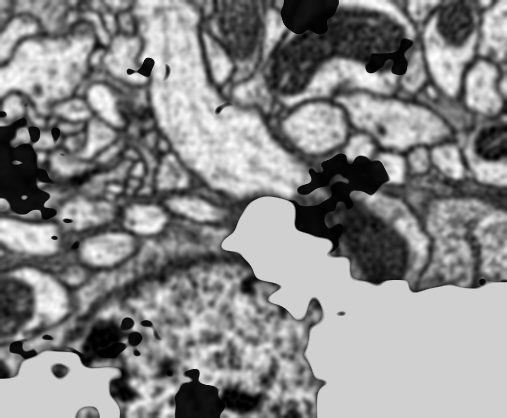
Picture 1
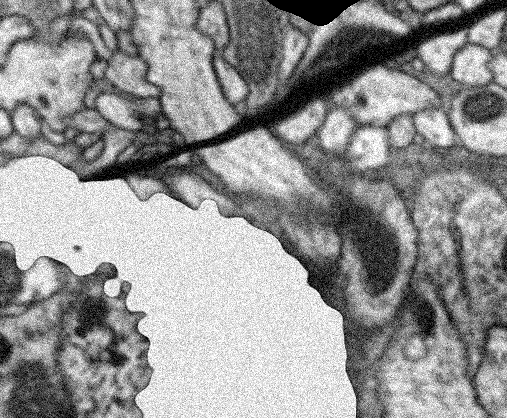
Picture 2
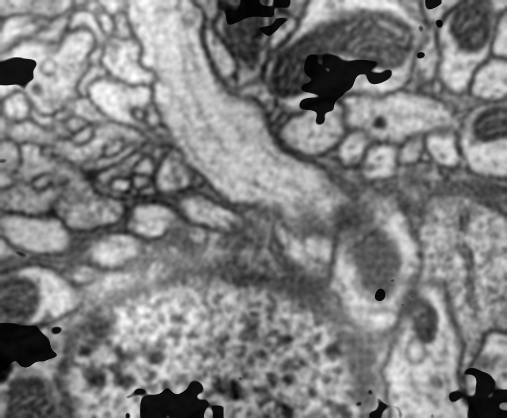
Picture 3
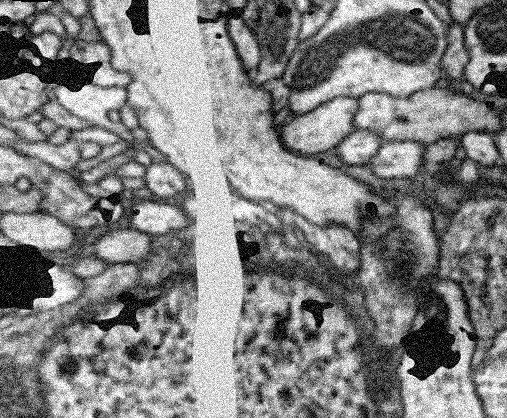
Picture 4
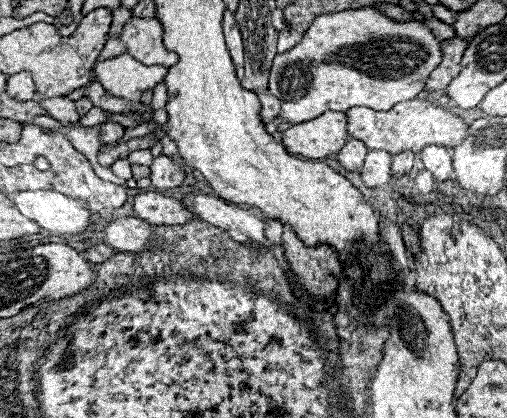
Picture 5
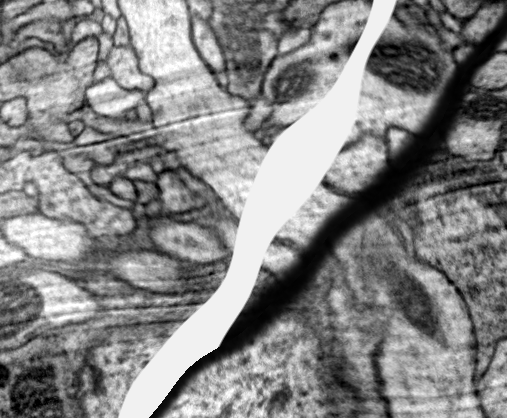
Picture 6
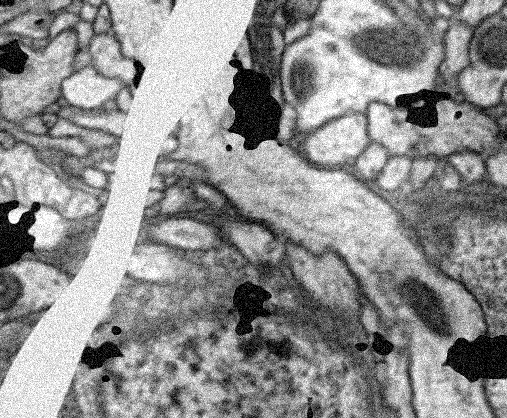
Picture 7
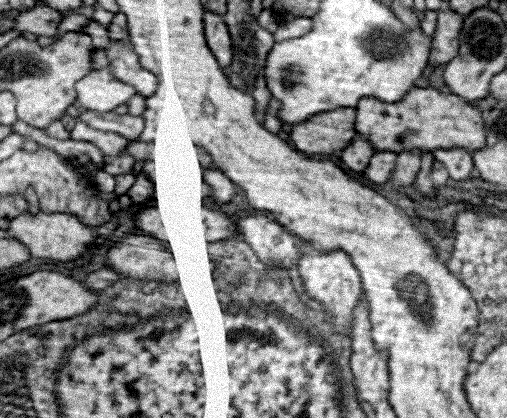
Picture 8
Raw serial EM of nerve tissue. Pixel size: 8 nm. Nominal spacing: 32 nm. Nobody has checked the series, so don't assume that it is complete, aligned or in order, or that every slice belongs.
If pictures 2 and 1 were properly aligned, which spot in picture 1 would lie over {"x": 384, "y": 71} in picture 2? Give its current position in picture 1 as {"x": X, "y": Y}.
{"x": 400, "y": 104}

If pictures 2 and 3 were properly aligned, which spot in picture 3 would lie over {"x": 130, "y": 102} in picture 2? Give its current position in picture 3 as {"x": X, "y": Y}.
{"x": 122, "y": 91}

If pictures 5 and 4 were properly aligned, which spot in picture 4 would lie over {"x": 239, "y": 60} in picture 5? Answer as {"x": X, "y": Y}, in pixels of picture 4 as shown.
{"x": 252, "y": 58}

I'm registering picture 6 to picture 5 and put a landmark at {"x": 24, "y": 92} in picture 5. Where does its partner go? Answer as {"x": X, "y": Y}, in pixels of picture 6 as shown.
{"x": 17, "y": 117}

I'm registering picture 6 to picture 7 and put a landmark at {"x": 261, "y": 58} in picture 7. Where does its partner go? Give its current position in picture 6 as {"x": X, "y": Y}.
{"x": 238, "y": 58}

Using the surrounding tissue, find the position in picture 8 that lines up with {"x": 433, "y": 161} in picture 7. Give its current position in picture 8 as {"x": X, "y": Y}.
{"x": 420, "y": 154}

